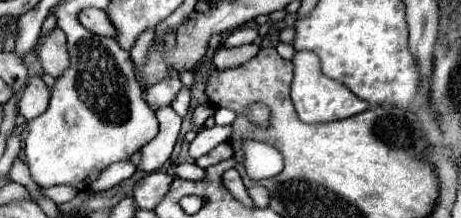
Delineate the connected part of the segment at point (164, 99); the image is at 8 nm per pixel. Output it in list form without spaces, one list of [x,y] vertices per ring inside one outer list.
[[[171,70],[168,78],[158,82],[147,90],[145,99],[155,112],[158,107],[170,106],[181,87],[182,82],[179,76],[175,71]]]

